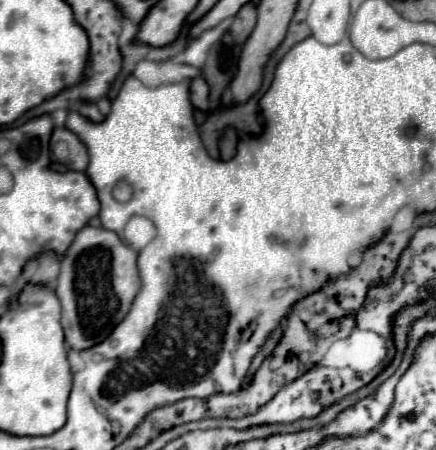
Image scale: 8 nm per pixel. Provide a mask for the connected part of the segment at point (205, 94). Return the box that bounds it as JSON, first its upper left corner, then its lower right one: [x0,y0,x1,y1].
[191,76,209,112]

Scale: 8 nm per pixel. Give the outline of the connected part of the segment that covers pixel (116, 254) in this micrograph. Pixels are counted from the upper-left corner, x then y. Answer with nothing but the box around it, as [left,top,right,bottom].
[55,226,137,350]

